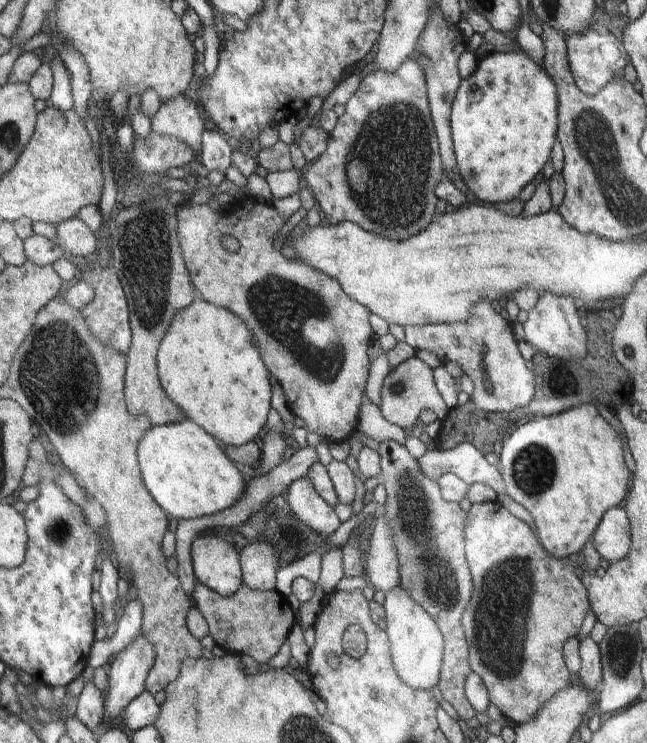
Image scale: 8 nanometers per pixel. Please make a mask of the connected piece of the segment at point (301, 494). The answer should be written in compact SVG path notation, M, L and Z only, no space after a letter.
M303 476L295 480L286 494L291 509L298 518L301 518L313 530L321 532L323 536L329 536L339 530L341 520L335 514L333 506L330 506L313 486L313 480L309 476Z

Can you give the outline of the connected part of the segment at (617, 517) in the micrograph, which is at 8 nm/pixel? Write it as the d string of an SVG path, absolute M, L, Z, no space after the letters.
M611 507L605 510L593 532L593 548L599 558L607 562L621 560L630 546L629 524L623 508Z

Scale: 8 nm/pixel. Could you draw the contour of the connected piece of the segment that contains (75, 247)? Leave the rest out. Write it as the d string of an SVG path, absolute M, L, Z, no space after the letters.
M78 217L55 225L57 244L73 256L89 256L97 252L100 240Z

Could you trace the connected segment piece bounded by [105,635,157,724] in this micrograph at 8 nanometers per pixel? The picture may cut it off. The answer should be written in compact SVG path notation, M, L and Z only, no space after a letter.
M139 636L129 648L116 656L108 671L109 692L105 698L105 724L122 717L125 708L145 691L145 680L155 664L155 646Z

